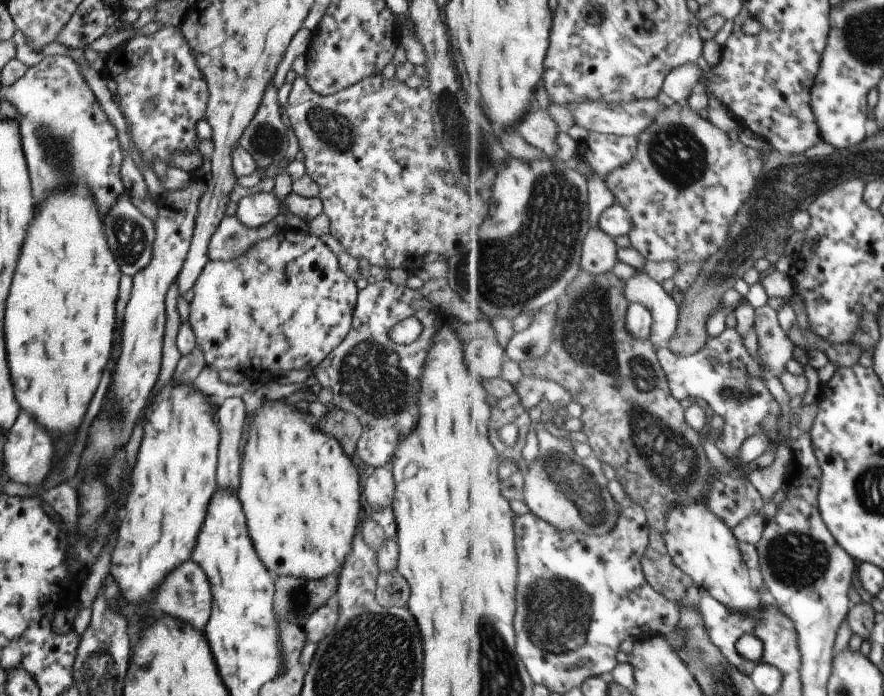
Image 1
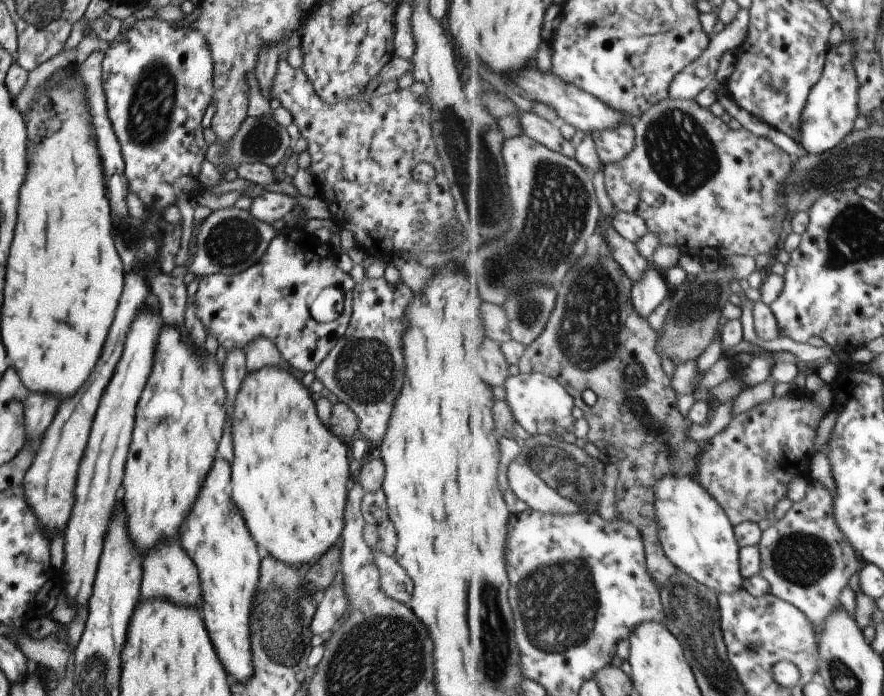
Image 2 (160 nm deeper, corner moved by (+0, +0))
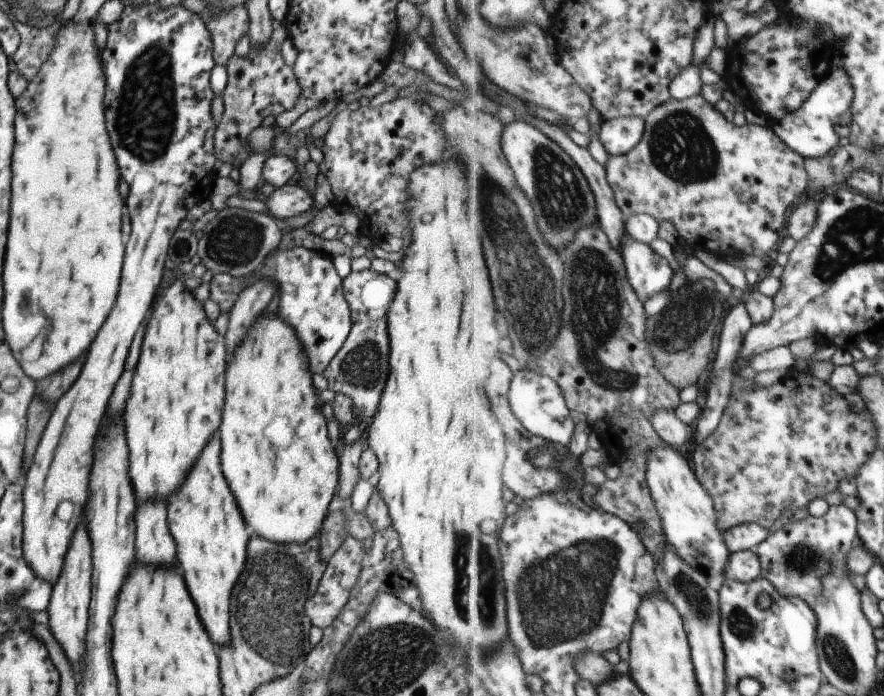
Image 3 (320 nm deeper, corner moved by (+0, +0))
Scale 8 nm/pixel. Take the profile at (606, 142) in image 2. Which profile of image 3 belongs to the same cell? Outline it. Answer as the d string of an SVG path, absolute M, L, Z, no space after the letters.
M638 116L605 120L600 139L609 155L624 155L636 148L644 137L646 119Z

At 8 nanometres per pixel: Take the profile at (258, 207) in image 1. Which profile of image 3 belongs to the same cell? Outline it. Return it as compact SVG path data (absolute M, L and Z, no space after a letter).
M283 185L275 189L265 202L269 216L286 219L290 216L301 216L314 206L313 194L302 185Z

